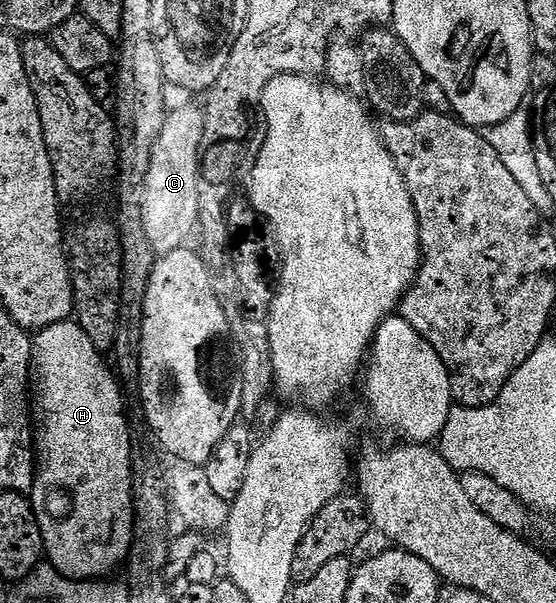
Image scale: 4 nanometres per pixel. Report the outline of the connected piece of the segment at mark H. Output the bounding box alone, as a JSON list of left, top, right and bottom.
[30,320,132,580]

